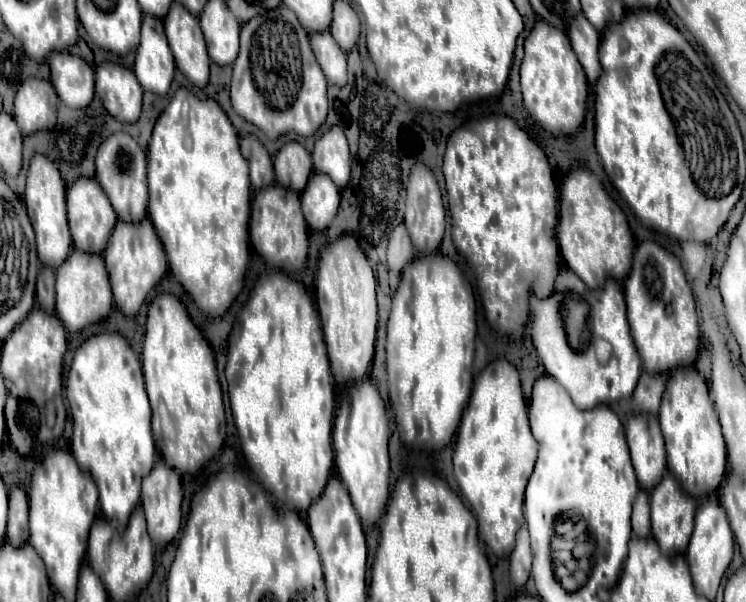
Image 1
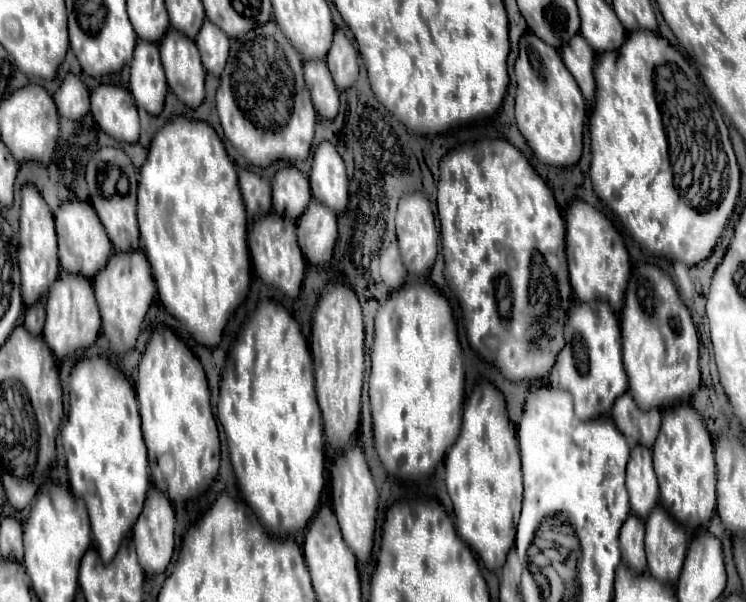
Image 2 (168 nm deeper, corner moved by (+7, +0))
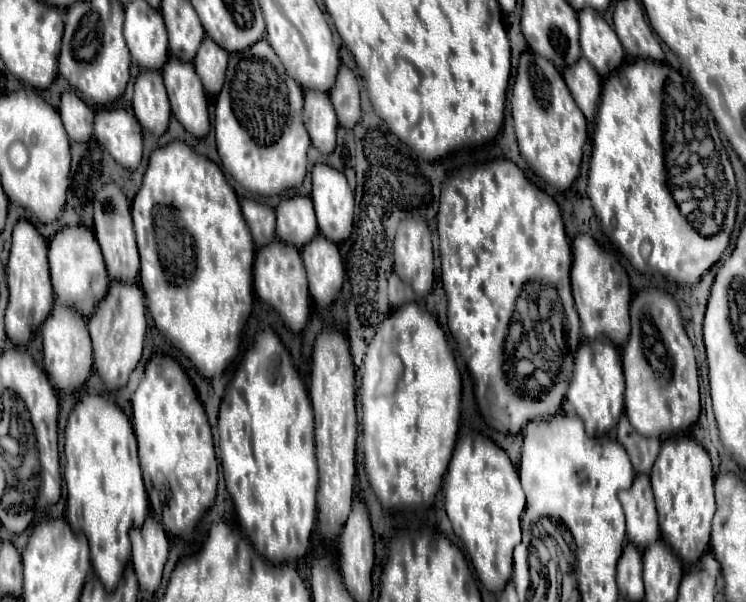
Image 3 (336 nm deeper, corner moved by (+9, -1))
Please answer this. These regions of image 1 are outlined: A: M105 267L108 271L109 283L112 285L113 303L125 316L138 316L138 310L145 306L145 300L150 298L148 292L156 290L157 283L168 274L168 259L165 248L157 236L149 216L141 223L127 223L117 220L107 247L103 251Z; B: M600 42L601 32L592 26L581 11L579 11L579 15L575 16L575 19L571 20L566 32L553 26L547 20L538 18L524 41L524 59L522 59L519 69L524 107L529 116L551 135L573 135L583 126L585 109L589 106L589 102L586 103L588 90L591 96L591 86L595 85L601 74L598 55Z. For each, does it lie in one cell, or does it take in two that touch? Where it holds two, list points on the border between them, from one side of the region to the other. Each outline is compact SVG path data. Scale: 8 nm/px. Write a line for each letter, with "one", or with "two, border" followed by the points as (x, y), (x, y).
A: one
B: two, border (566, 32), (571, 48), (583, 69), (590, 87)

